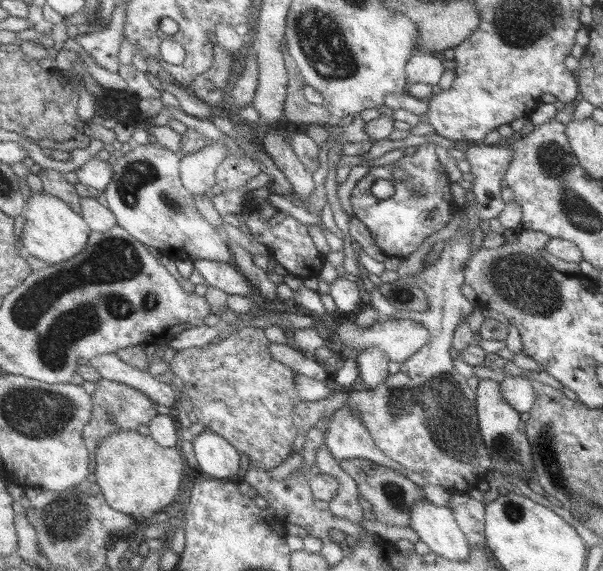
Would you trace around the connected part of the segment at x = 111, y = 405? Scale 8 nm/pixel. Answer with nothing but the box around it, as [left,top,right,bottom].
[84,378,159,456]

